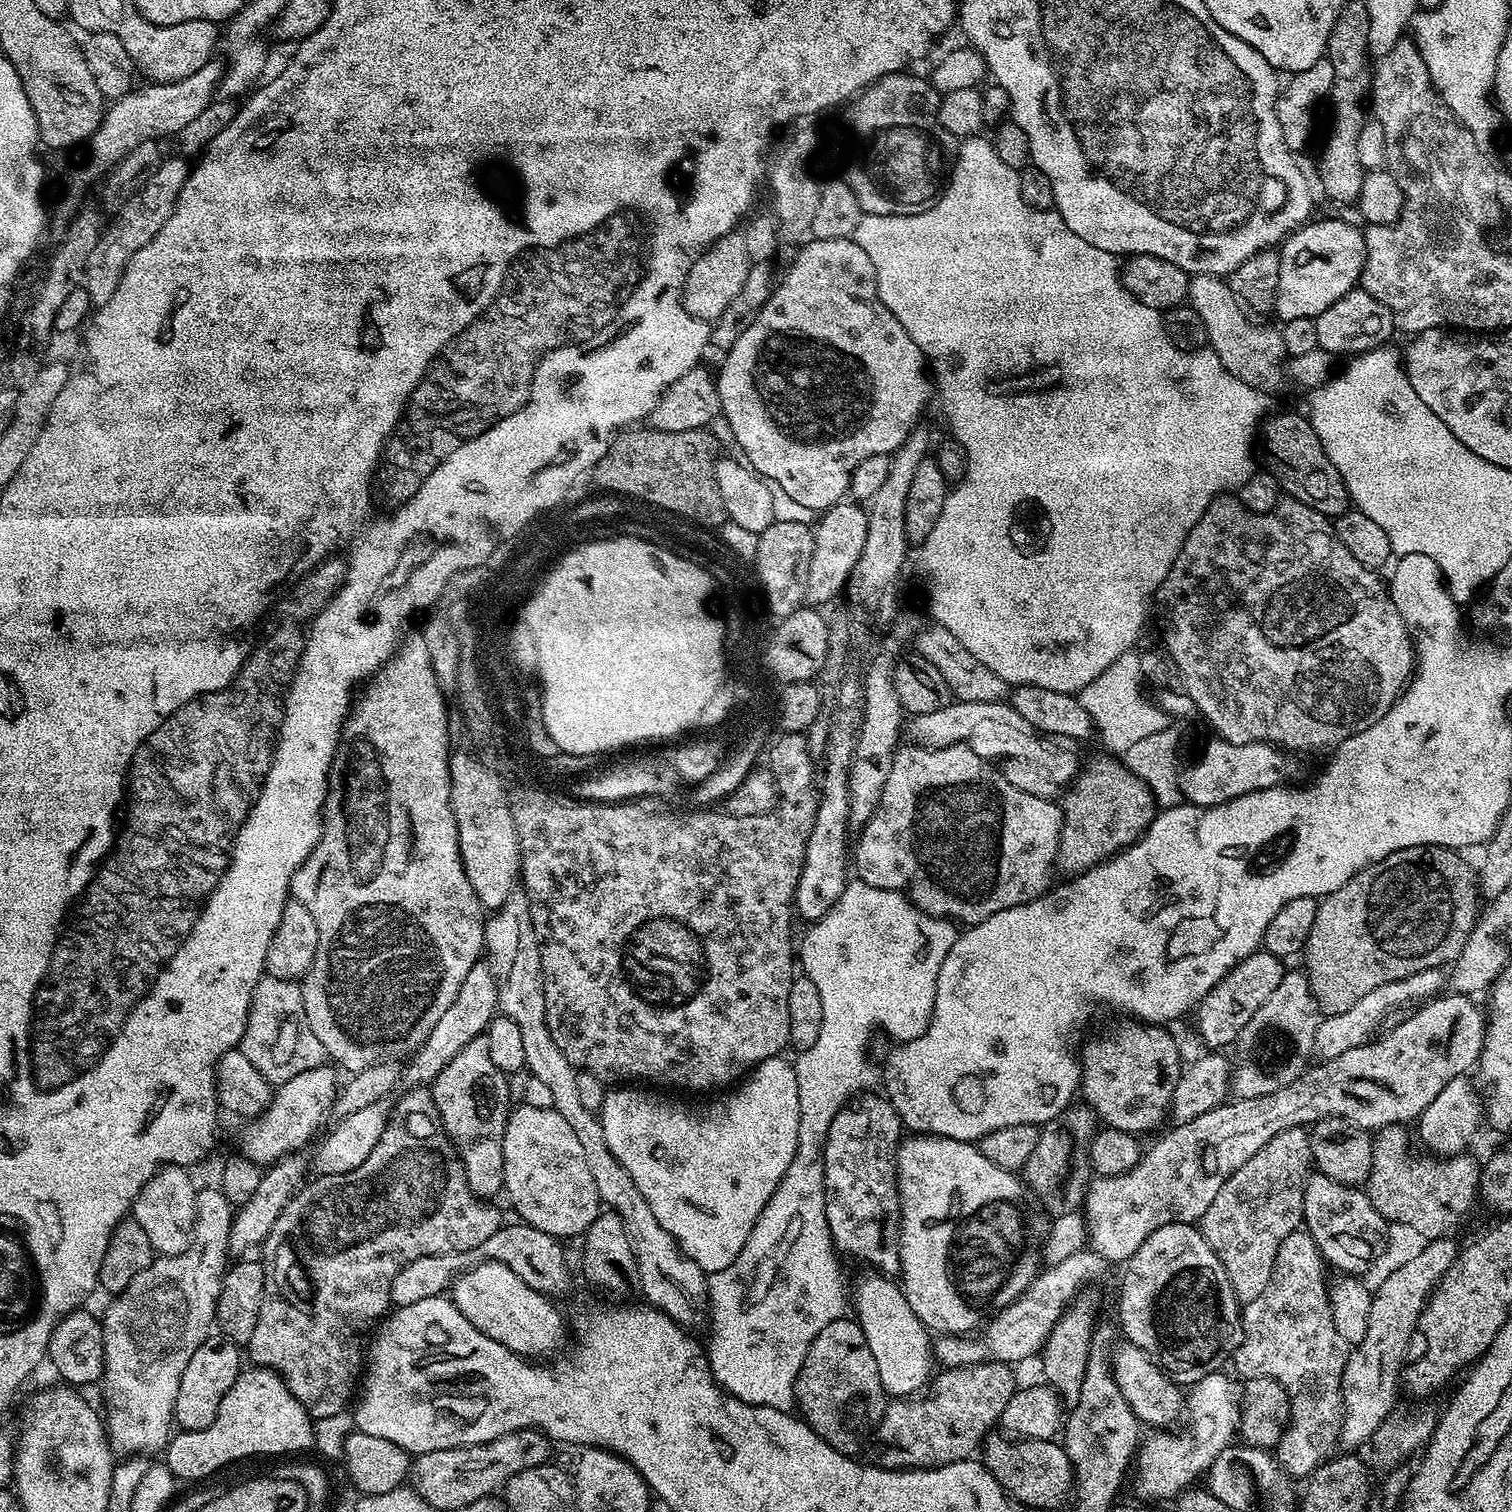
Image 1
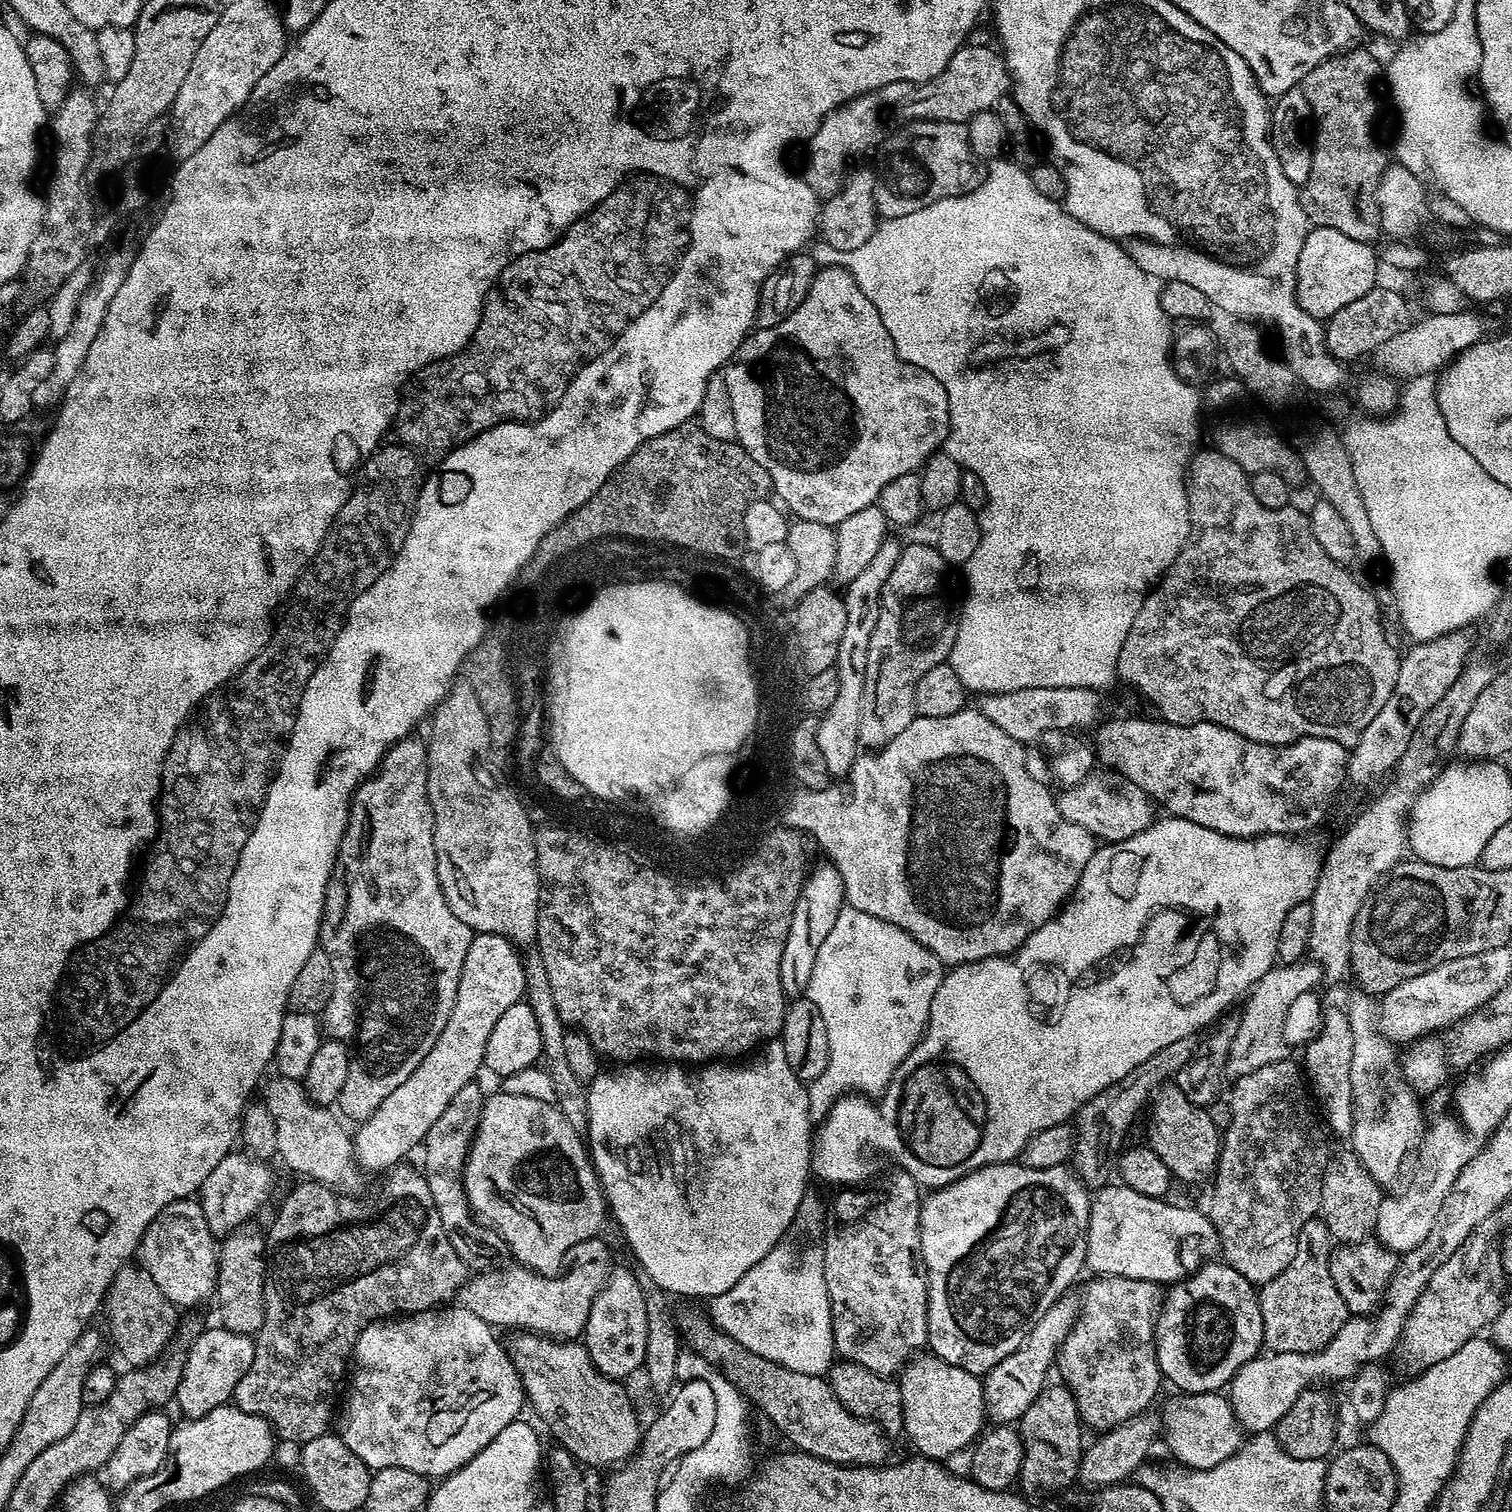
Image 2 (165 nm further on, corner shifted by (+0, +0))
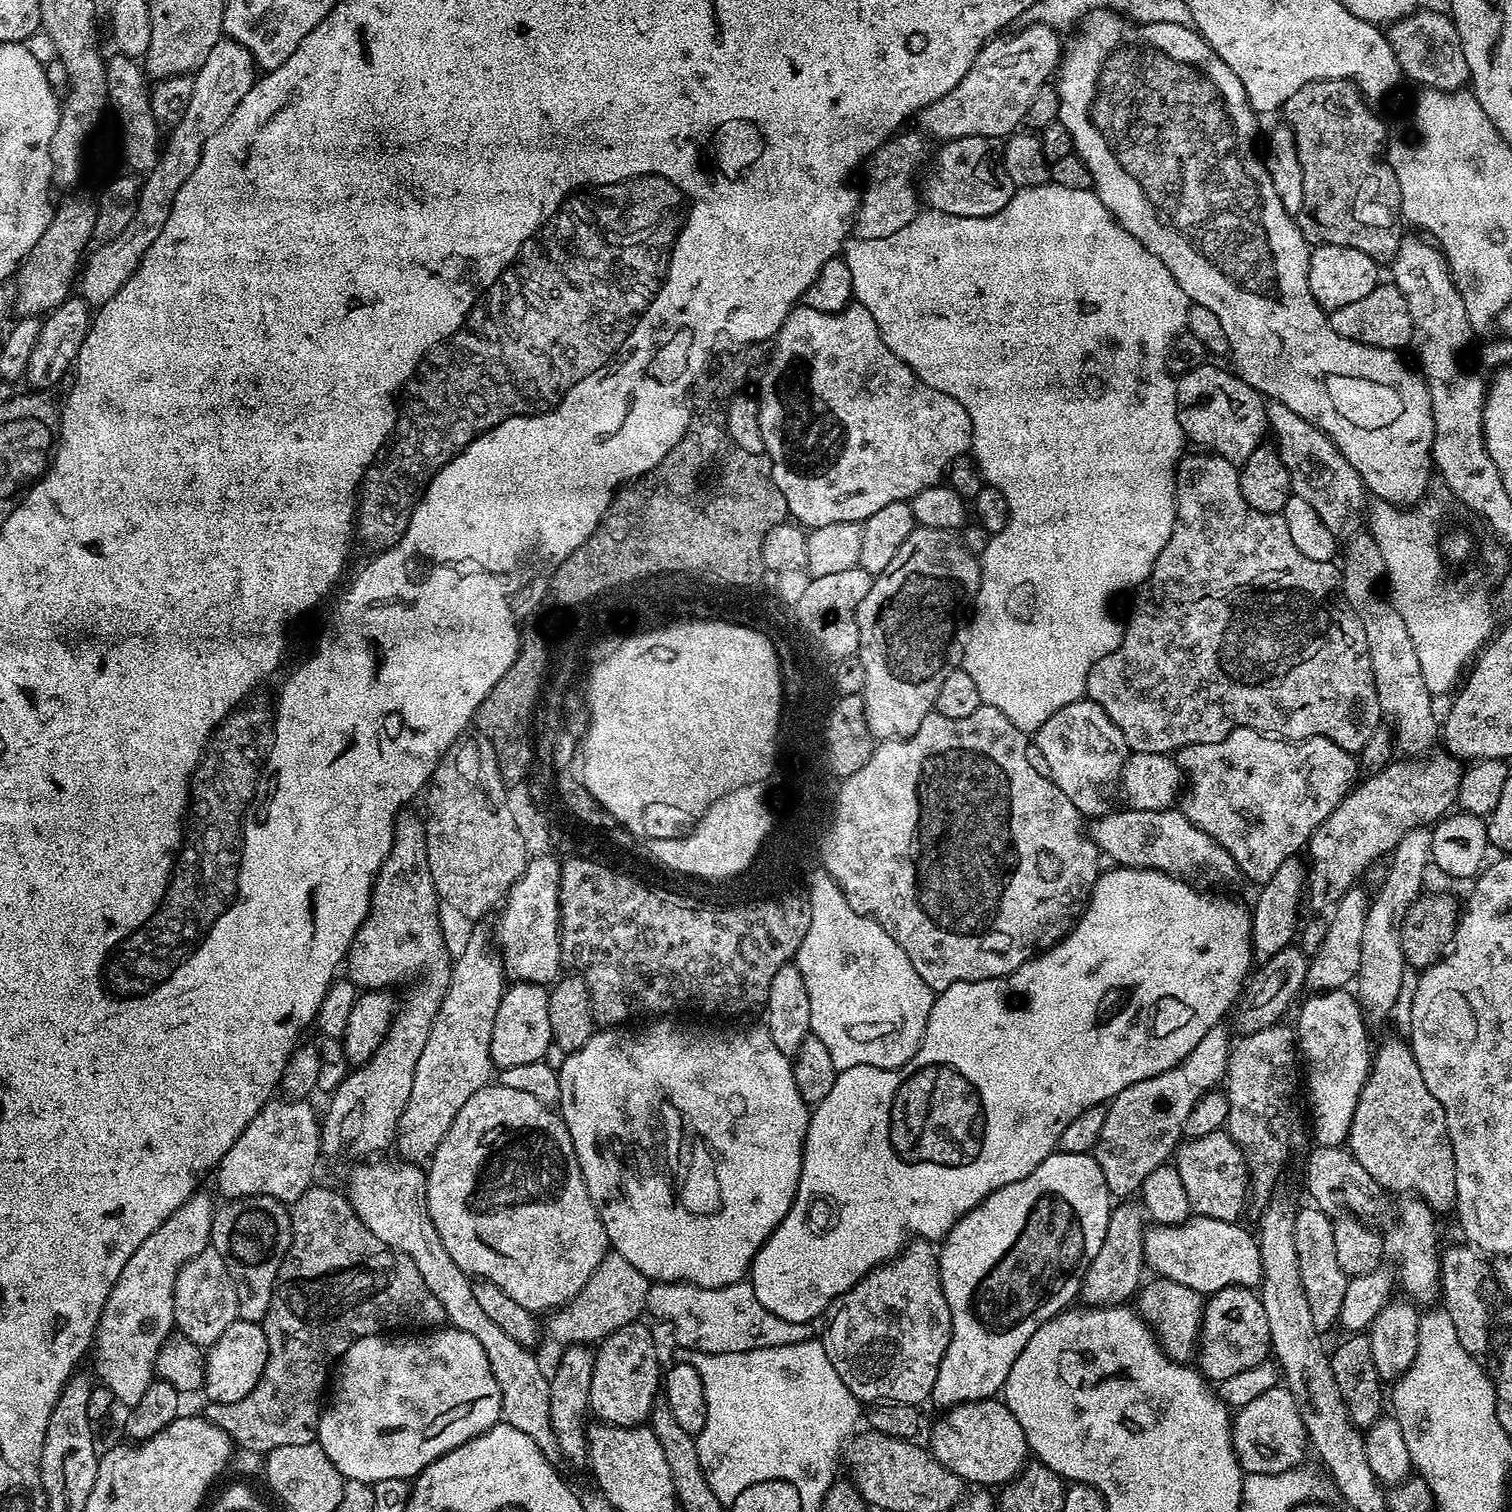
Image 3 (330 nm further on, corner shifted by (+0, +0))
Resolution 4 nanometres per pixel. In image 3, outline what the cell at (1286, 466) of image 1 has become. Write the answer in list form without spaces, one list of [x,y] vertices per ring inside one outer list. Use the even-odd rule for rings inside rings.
[[[1211,362],[1190,369],[1176,380],[1176,409],[1184,435],[1191,443],[1193,440],[1204,447],[1201,449],[1211,450],[1215,455],[1226,458],[1237,466],[1244,465],[1255,454],[1256,449],[1265,443],[1270,432],[1265,397],[1255,392],[1235,371],[1227,372],[1224,368],[1215,368]]]

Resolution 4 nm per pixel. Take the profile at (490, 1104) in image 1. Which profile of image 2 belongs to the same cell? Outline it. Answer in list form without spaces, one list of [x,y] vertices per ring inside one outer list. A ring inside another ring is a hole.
[[[476,1082],[467,1084],[458,1090],[458,1094],[454,1094],[454,1102],[450,1102],[450,1106],[442,1110],[442,1118],[430,1126],[422,1145],[422,1171],[430,1186],[430,1194],[434,1194],[434,1206],[438,1206],[438,1214],[454,1246],[454,1254],[458,1254],[458,1258],[462,1258],[462,1262],[473,1273],[501,1267],[506,1260],[504,1240],[493,1228],[477,1219],[468,1207],[464,1193],[464,1164],[468,1160],[468,1151],[472,1149],[472,1137],[476,1134],[476,1123],[480,1120],[480,1111],[483,1110],[486,1099],[478,1085]]]

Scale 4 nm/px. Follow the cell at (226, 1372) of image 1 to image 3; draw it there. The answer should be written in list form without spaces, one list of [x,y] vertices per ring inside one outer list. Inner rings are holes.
[[[236,1319],[233,1324],[226,1326],[226,1330],[222,1330],[222,1338],[218,1338],[218,1342],[214,1342],[212,1347],[207,1349],[204,1357],[203,1395],[208,1395],[207,1399],[213,1404],[229,1404],[238,1402],[238,1398],[246,1398],[246,1394],[250,1394],[250,1390],[254,1390],[254,1386],[258,1386],[258,1378],[262,1378],[262,1370],[267,1361],[268,1343],[263,1323],[255,1324]]]

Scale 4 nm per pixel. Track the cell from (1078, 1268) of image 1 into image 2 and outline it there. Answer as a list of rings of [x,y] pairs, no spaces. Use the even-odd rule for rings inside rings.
[[[1101,1276],[1092,1278],[1078,1300],[1078,1315],[1056,1354],[1063,1383],[1076,1399],[1080,1423],[1096,1434],[1108,1432],[1149,1407],[1160,1392],[1162,1375],[1156,1353],[1156,1317],[1162,1303],[1161,1285],[1138,1278]]]

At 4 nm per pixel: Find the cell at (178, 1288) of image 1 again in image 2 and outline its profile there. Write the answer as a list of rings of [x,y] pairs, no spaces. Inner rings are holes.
[[[244,1150],[229,1152],[210,1174],[206,1174],[206,1182],[199,1190],[198,1202],[202,1206],[202,1214],[206,1214],[206,1222],[213,1236],[223,1238],[229,1232],[247,1225],[256,1210],[263,1206],[272,1192],[272,1172],[263,1159],[257,1158]]]

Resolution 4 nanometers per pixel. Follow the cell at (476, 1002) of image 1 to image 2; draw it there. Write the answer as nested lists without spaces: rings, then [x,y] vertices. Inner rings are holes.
[[[482,933],[473,935],[470,942],[470,950],[466,954],[466,962],[462,962],[462,978],[458,978],[458,998],[454,998],[454,1010],[450,1010],[450,1018],[446,1018],[446,1026],[442,1026],[442,1034],[438,1034],[438,1042],[418,1062],[418,1070],[393,1090],[386,1097],[386,1102],[374,1110],[374,1114],[368,1120],[359,1125],[354,1132],[352,1148],[356,1152],[356,1162],[365,1173],[391,1170],[405,1159],[404,1156],[411,1148],[419,1149],[424,1143],[426,1134],[438,1118],[442,1118],[442,1110],[454,1102],[454,1094],[462,1090],[462,1086],[473,1083],[476,1075],[484,1068],[484,1055],[486,1054],[486,1042],[494,1030],[498,1018],[510,1010],[510,1006],[521,1003],[525,999],[526,974],[524,973],[524,960],[522,952],[517,945],[507,937],[496,933]]]

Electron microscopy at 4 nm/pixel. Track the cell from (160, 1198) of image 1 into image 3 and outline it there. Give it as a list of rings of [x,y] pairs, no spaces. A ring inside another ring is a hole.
[[[204,1248],[202,1254],[182,1266],[174,1282],[174,1318],[175,1331],[205,1350],[222,1338],[222,1330],[226,1330],[226,1326],[238,1319],[234,1282],[226,1270],[226,1262],[222,1262],[222,1254],[218,1254],[216,1248]]]

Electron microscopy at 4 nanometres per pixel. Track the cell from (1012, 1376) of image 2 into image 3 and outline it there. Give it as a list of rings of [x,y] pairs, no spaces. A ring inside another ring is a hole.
[[[1124,1198],[1113,1207],[1108,1219],[1106,1238],[1102,1250],[1094,1254],[1094,1262],[1086,1270],[1080,1284],[1079,1299],[1088,1306],[1120,1306],[1137,1295],[1145,1279],[1144,1234],[1149,1227],[1150,1217],[1143,1203],[1136,1198]],[[1144,1276],[1144,1277],[1143,1277]],[[1141,1279],[1141,1280],[1140,1280]]]

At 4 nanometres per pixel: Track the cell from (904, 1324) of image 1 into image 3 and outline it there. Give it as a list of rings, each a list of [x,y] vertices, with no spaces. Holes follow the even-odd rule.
[[[1003,1399],[977,1400],[975,1404],[955,1404],[932,1428],[930,1451],[946,1470],[958,1474],[972,1486],[1003,1486],[1024,1471],[1029,1459],[1028,1443],[1018,1418],[1010,1414]]]

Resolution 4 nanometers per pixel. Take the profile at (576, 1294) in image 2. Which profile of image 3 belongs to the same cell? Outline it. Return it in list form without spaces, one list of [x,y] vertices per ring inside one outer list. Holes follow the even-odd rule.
[[[615,1254],[605,1256],[579,1294],[547,1317],[549,1338],[557,1340],[560,1346],[592,1346],[614,1334],[614,1330],[637,1323],[648,1307],[646,1294],[649,1283],[648,1277],[634,1270],[626,1258]]]

